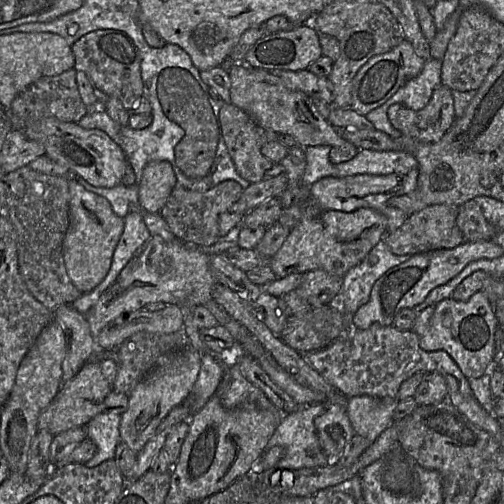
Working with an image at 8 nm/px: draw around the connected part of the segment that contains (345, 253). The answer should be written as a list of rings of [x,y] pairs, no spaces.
[[[359,208],[353,212],[328,210],[315,218],[302,218],[291,229],[282,247],[271,257],[268,265],[277,279],[313,270],[324,270],[329,274],[344,277],[383,240],[386,232],[385,216],[373,209]]]

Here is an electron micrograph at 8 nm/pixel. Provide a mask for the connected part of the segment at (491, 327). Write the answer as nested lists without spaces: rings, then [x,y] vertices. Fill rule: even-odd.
[[[483,291],[473,294],[467,301],[444,299],[434,305],[435,310],[428,330],[420,336],[424,351],[445,351],[468,379],[478,378],[496,365],[498,320],[494,308]]]

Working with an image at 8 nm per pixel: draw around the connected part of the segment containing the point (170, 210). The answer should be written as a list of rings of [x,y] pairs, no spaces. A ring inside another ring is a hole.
[[[224,181],[206,192],[189,190],[176,184],[160,215],[176,238],[186,244],[198,247],[211,246],[221,240],[219,217],[241,197],[242,187],[235,181]]]

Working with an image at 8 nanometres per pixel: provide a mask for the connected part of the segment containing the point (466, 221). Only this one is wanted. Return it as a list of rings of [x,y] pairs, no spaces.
[[[469,200],[458,207],[456,224],[464,242],[492,241],[496,228],[486,220],[481,207]]]

